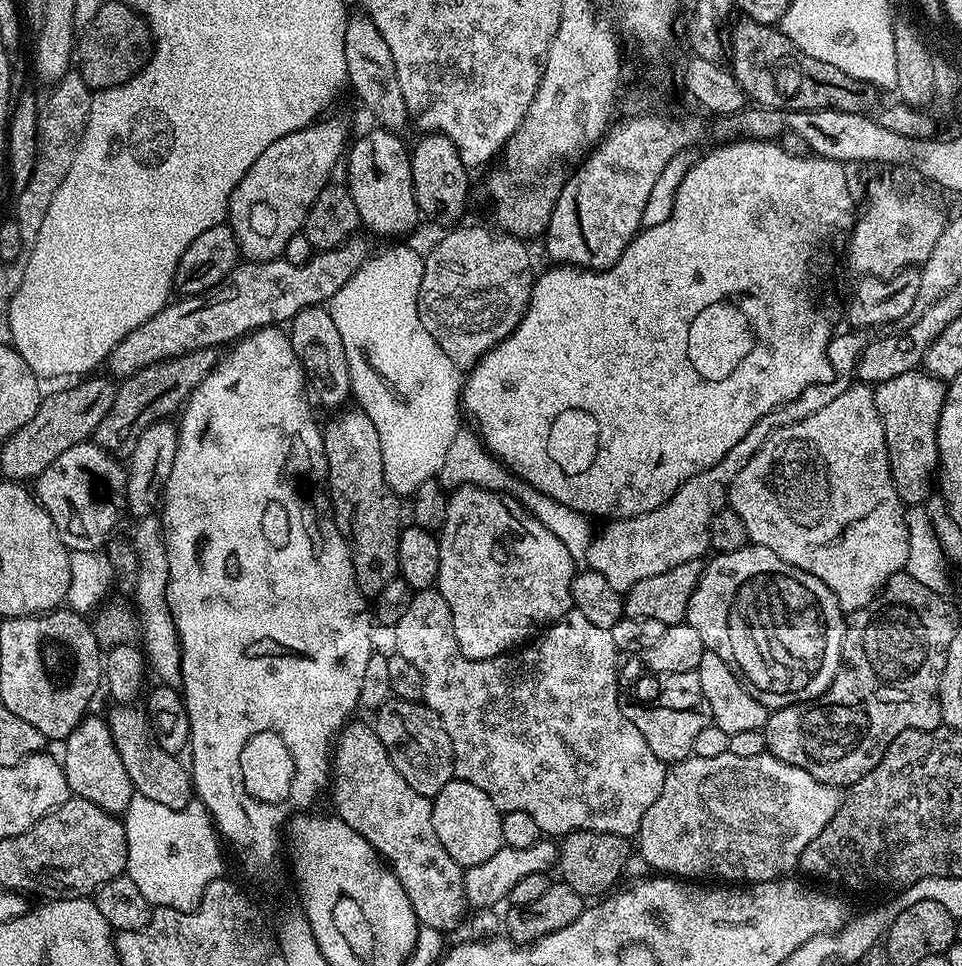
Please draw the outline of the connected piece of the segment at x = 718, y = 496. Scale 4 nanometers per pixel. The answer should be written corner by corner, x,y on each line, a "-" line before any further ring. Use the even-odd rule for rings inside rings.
847,330
841,334
833,335
828,344
828,361
832,363
835,378
827,384
815,384
806,386
798,398
786,402
780,408
774,409
770,414
763,416
750,431
739,440
710,470
702,470
702,474
694,474
694,478
682,485
665,504
650,510
646,514
631,516
625,520
614,520
605,523
604,529
597,531
592,537
588,547
587,567
591,571
602,574
614,590
626,593
634,582
642,582
642,578
654,578
654,574
666,574
674,566
682,562
700,560
703,552
709,551
708,527
716,512
721,512
728,504
728,487
734,482
738,470
750,462
750,458
756,456
756,451
766,442
766,438
777,428
787,428
790,424
797,424
802,418
810,418
822,406
830,403
835,396
842,394
850,387
849,381
844,381
849,375
855,373
856,361
859,360
866,336
860,330
-
840,379
840,380
839,380

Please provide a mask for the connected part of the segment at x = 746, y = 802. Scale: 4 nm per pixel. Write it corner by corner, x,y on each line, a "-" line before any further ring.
718,754
718,758
698,758
688,756
685,760
675,761
665,771
662,782
662,794
658,794
658,802
646,810
646,814
640,823
638,841
640,840
639,859
643,860
649,869
660,874
667,874
672,878
683,878
689,882
751,882
761,884
763,880
779,880
787,877
791,868
795,869
800,862
802,850
822,834
822,830
834,818
834,814
840,808
841,793
833,785
823,784
812,777
809,772
798,766
790,766
778,758
767,754
754,758
738,758
738,754

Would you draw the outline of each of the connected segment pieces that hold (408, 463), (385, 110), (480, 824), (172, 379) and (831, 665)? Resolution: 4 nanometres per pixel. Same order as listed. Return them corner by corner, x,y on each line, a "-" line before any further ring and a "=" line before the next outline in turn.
392,248
389,252
382,253
381,256
369,255
367,262
352,275
350,282
346,282
346,286
342,286
342,290
338,290
338,294
334,294
334,298
330,301
334,326
338,326
338,335
342,338
342,346
346,354
348,377
352,383
351,395
354,400
356,396
355,403
367,414
370,422
374,422
374,430
378,430
378,442
382,442
382,462
386,482
401,498
411,497
416,487
422,482
439,477
442,462
446,462
446,450
450,450
450,442
454,442
457,432
462,428
460,424
460,416
462,417
461,369
457,368
454,362
450,362
450,358
446,358
442,346
438,346
438,342
429,334
426,326
422,326
422,318
418,314
418,290
422,286
423,269
424,256
416,253
412,248
=
367,14
353,15
346,26
346,74
347,87
356,91
357,98
379,127
400,130
404,123
409,123
406,98
402,98
402,86
398,86
398,70
390,46
386,46
386,38
378,34
378,26
374,26
=
454,778
446,782
446,786
442,786
442,790
438,790
436,796
431,797
431,802
434,834
438,834
438,842
442,842
446,854
450,854
450,858
454,858
454,862
458,862
461,868
478,866
478,862
486,862
486,858
498,854
498,850
504,847
502,813
494,806
494,802
490,802
485,792
478,790
478,786
470,786
470,782
=
203,348
202,350
187,352
181,356
175,356
169,360
163,360
154,366
146,366
146,370
136,372
133,376
127,377
127,379
119,385
116,393
116,401
110,410
110,414
106,414
106,418
102,418
102,422
96,427
94,433
95,443
99,444
105,452
117,458
123,457
134,443
133,432
137,425
141,423
139,420
142,419
167,392
172,392
175,388
181,398
191,396
192,391
202,382
202,378
206,378
206,374
212,372
212,367
216,365
217,359
217,349
=
749,546
742,550
722,552
713,555
711,558
713,560
709,564
705,563
703,565
700,581
690,598
690,606
686,617
686,623
694,626
694,630
698,630
705,649
718,654
718,658
722,658
722,662
726,662
726,666
740,680
740,684
746,690
746,694
756,696
758,702
762,702
762,706
766,706
769,710
785,708
791,704
807,704
817,700
832,685
832,679
835,678
836,671
840,668
840,651
844,641
846,613
840,609
840,603
836,601
836,595
821,580
814,578
814,574
804,572
801,568
795,568
786,562
782,562
782,558
778,558
778,554
774,554
774,550

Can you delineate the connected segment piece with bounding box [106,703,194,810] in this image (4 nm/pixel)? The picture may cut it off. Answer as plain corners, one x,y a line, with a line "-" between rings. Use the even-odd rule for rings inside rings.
135,703
116,704
113,712
106,716
114,746
118,746
118,754
122,758
122,766
126,766
126,774
130,774
130,782
139,795
151,798
153,802
162,802
162,806
170,806
170,810
182,810
194,800
189,769
185,765
183,768
173,753
162,750
147,711
136,707

